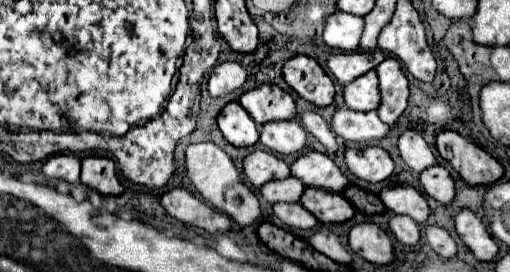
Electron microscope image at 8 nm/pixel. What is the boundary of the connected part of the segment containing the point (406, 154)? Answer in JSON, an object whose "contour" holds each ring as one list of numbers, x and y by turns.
{"contour":[[405,131,399,137,399,153,403,161,417,173,425,171,431,165,437,165,437,157,417,131]]}

